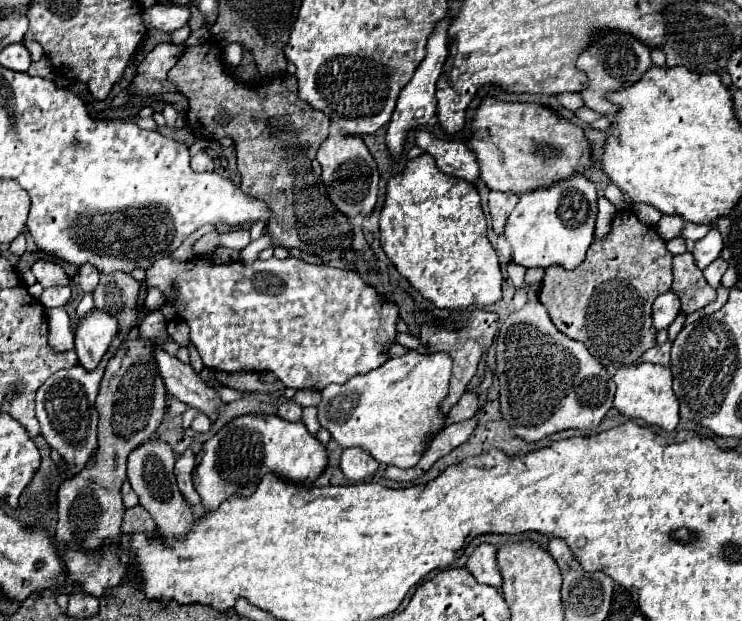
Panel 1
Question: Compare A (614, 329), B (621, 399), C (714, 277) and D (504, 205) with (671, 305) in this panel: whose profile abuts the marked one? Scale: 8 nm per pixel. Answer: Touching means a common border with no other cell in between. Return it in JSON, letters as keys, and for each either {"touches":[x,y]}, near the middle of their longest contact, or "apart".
{"A":{"touches":[651,308]},"B":"apart","C":"apart","D":"apart"}

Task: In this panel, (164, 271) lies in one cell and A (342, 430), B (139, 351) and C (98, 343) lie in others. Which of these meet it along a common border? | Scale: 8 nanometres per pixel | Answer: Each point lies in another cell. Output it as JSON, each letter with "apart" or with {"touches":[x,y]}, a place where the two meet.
{"A":{"touches":[354,375]},"B":"apart","C":"apart"}

